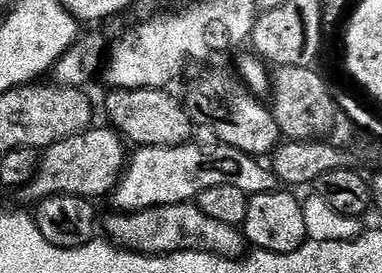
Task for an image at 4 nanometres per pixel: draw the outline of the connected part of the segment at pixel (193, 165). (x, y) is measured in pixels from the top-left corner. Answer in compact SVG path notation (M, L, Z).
M197 144L158 148L142 146L136 155L127 159L124 175L110 195L115 209L123 213L138 213L139 210L158 208L164 205L191 203L208 188L218 185L236 185L245 194L270 193L277 189L276 173L271 165L264 166L259 157L242 152L233 146L215 144L203 150Z

